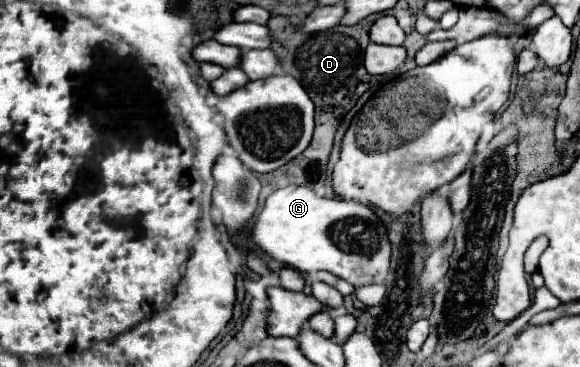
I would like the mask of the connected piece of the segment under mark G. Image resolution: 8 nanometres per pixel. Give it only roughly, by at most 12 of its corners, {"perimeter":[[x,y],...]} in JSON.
{"perimeter":[[289,185],[253,241],[301,273],[385,283],[391,243],[359,201]]}

